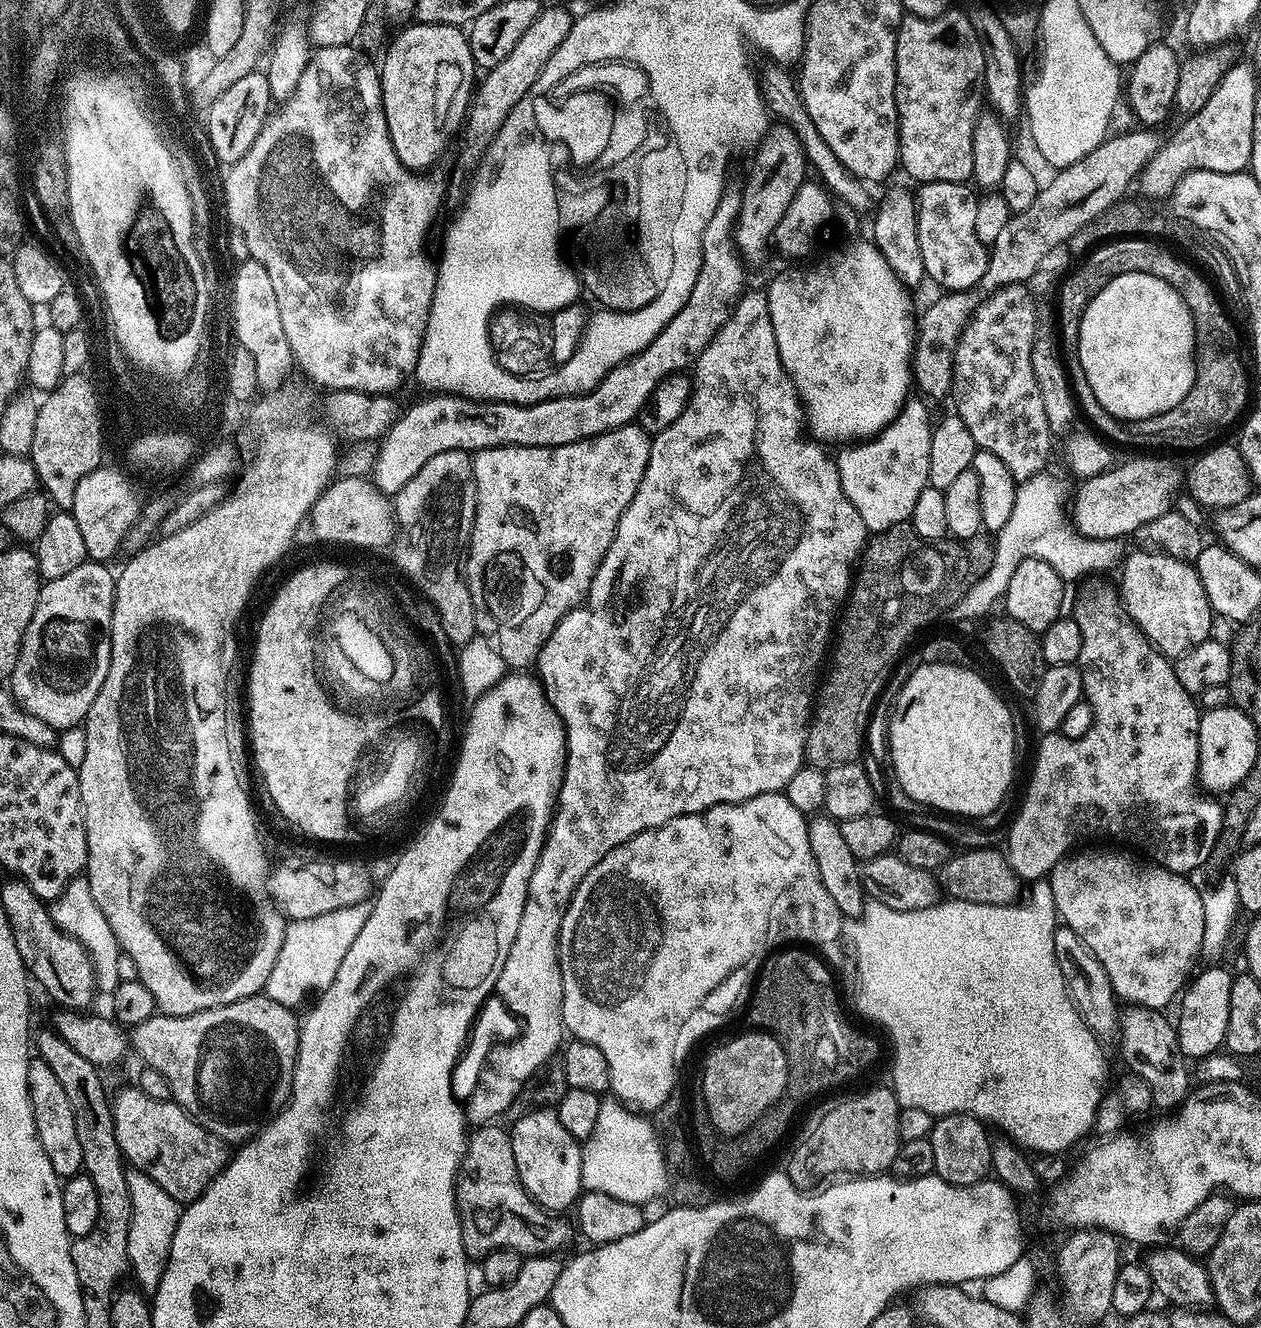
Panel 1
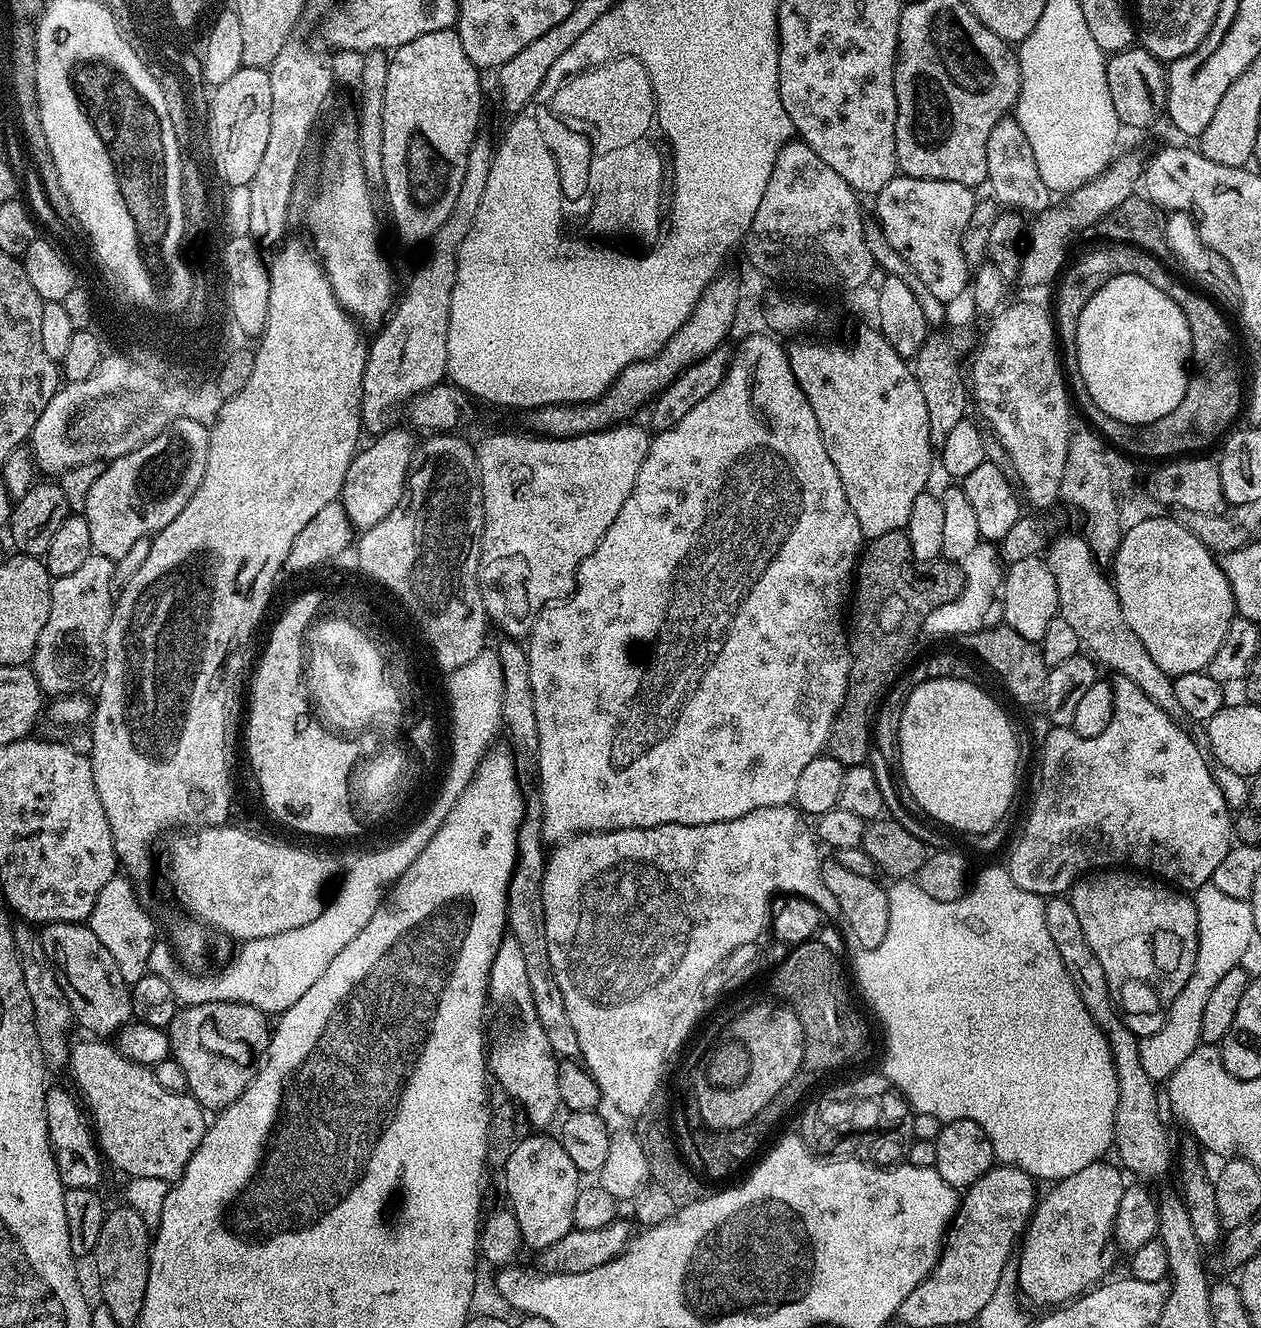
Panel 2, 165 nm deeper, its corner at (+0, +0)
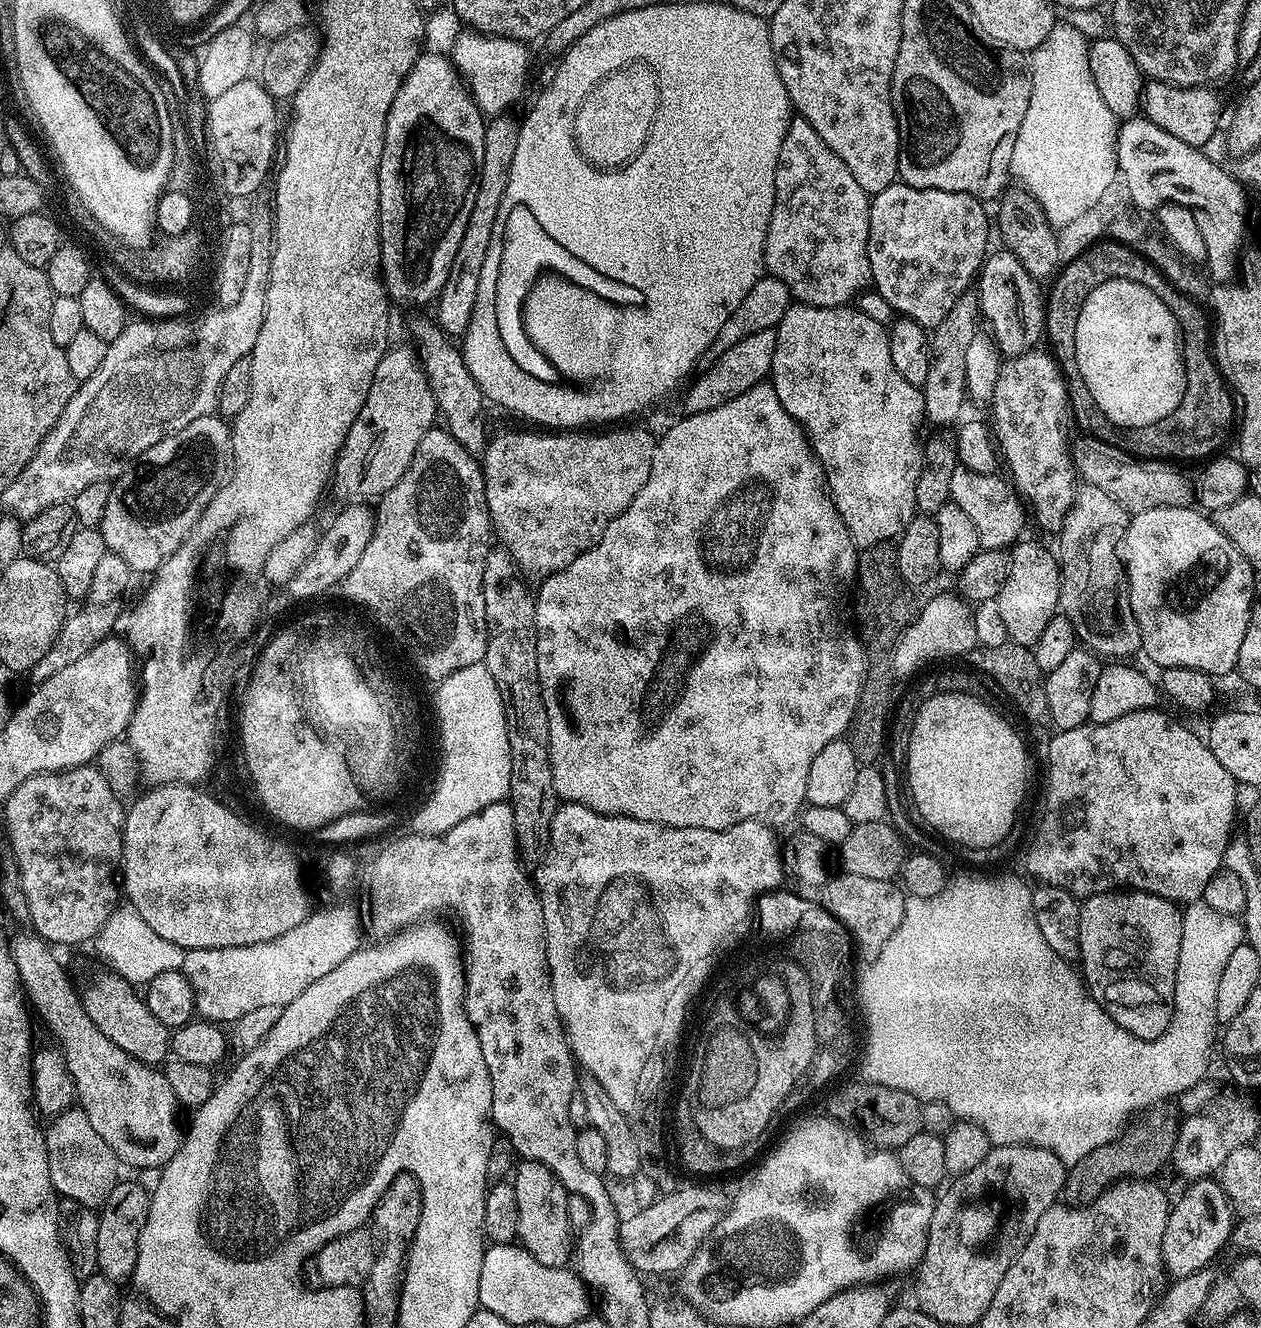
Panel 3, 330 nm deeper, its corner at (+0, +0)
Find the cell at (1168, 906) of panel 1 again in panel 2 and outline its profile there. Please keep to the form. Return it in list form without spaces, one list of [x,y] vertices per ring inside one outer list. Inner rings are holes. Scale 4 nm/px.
[[[1100,870],[1077,880],[1070,889],[1070,899],[1075,913],[1078,914],[1078,922],[1082,926],[1082,931],[1086,933],[1086,942],[1090,942],[1090,950],[1094,950],[1098,962],[1102,962],[1102,970],[1106,970],[1112,998],[1116,1001],[1117,1009],[1124,1017],[1124,1025],[1138,1038],[1151,1038],[1153,1034],[1162,1030],[1174,998],[1178,998],[1178,994],[1184,989],[1188,979],[1192,977],[1196,961],[1196,947],[1198,946],[1198,914],[1195,903],[1189,897],[1187,900],[1184,896],[1187,895],[1183,891],[1173,890],[1167,883],[1161,882],[1159,879],[1149,878],[1147,875],[1137,874],[1132,870]]]

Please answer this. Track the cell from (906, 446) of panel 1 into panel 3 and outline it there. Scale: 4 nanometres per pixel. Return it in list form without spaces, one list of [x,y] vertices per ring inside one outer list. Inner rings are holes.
[[[793,302],[786,310],[786,314],[782,314],[782,318],[774,331],[776,341],[774,342],[774,362],[772,363],[770,382],[778,394],[778,402],[782,402],[782,406],[786,406],[786,414],[790,414],[804,427],[809,440],[812,441],[812,449],[824,467],[824,479],[828,481],[828,491],[832,494],[834,506],[838,510],[850,538],[860,550],[870,549],[876,544],[895,541],[904,533],[904,528],[918,512],[914,498],[914,486],[918,486],[918,474],[920,473],[920,453],[922,451],[920,423],[923,425],[926,417],[923,391],[910,386],[910,382],[906,382],[906,378],[902,378],[902,374],[898,374],[893,360],[890,359],[888,328],[878,323],[874,318],[867,316],[865,312],[861,312],[856,306],[819,308],[818,306]]]

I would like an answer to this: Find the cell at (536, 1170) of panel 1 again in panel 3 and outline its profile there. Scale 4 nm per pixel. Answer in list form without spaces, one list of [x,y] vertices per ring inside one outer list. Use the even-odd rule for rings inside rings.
[[[521,1159],[510,1180],[518,1198],[518,1240],[542,1266],[563,1268],[573,1259],[574,1244],[570,1218],[566,1218],[566,1202],[570,1193],[542,1162]]]

